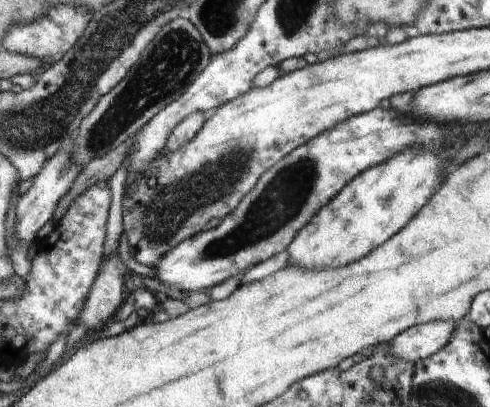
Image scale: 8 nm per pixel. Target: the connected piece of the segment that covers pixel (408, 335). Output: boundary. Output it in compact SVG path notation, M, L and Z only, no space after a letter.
M435 320L417 324L390 341L392 354L404 362L415 363L442 350L452 338L455 320Z

